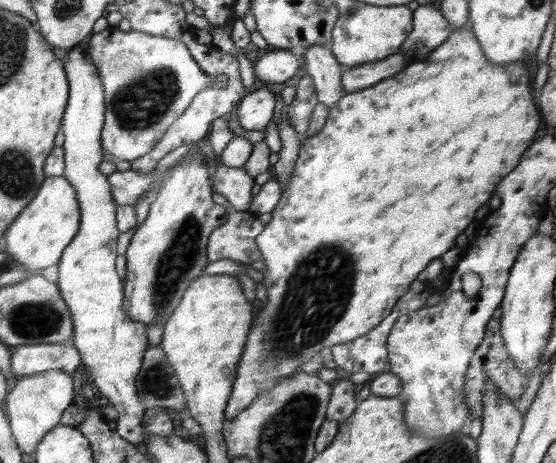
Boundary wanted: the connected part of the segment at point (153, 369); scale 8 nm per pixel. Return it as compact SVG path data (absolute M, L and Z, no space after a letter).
M149 346L135 387L144 407L171 407L186 415L187 399L167 355L159 346Z

